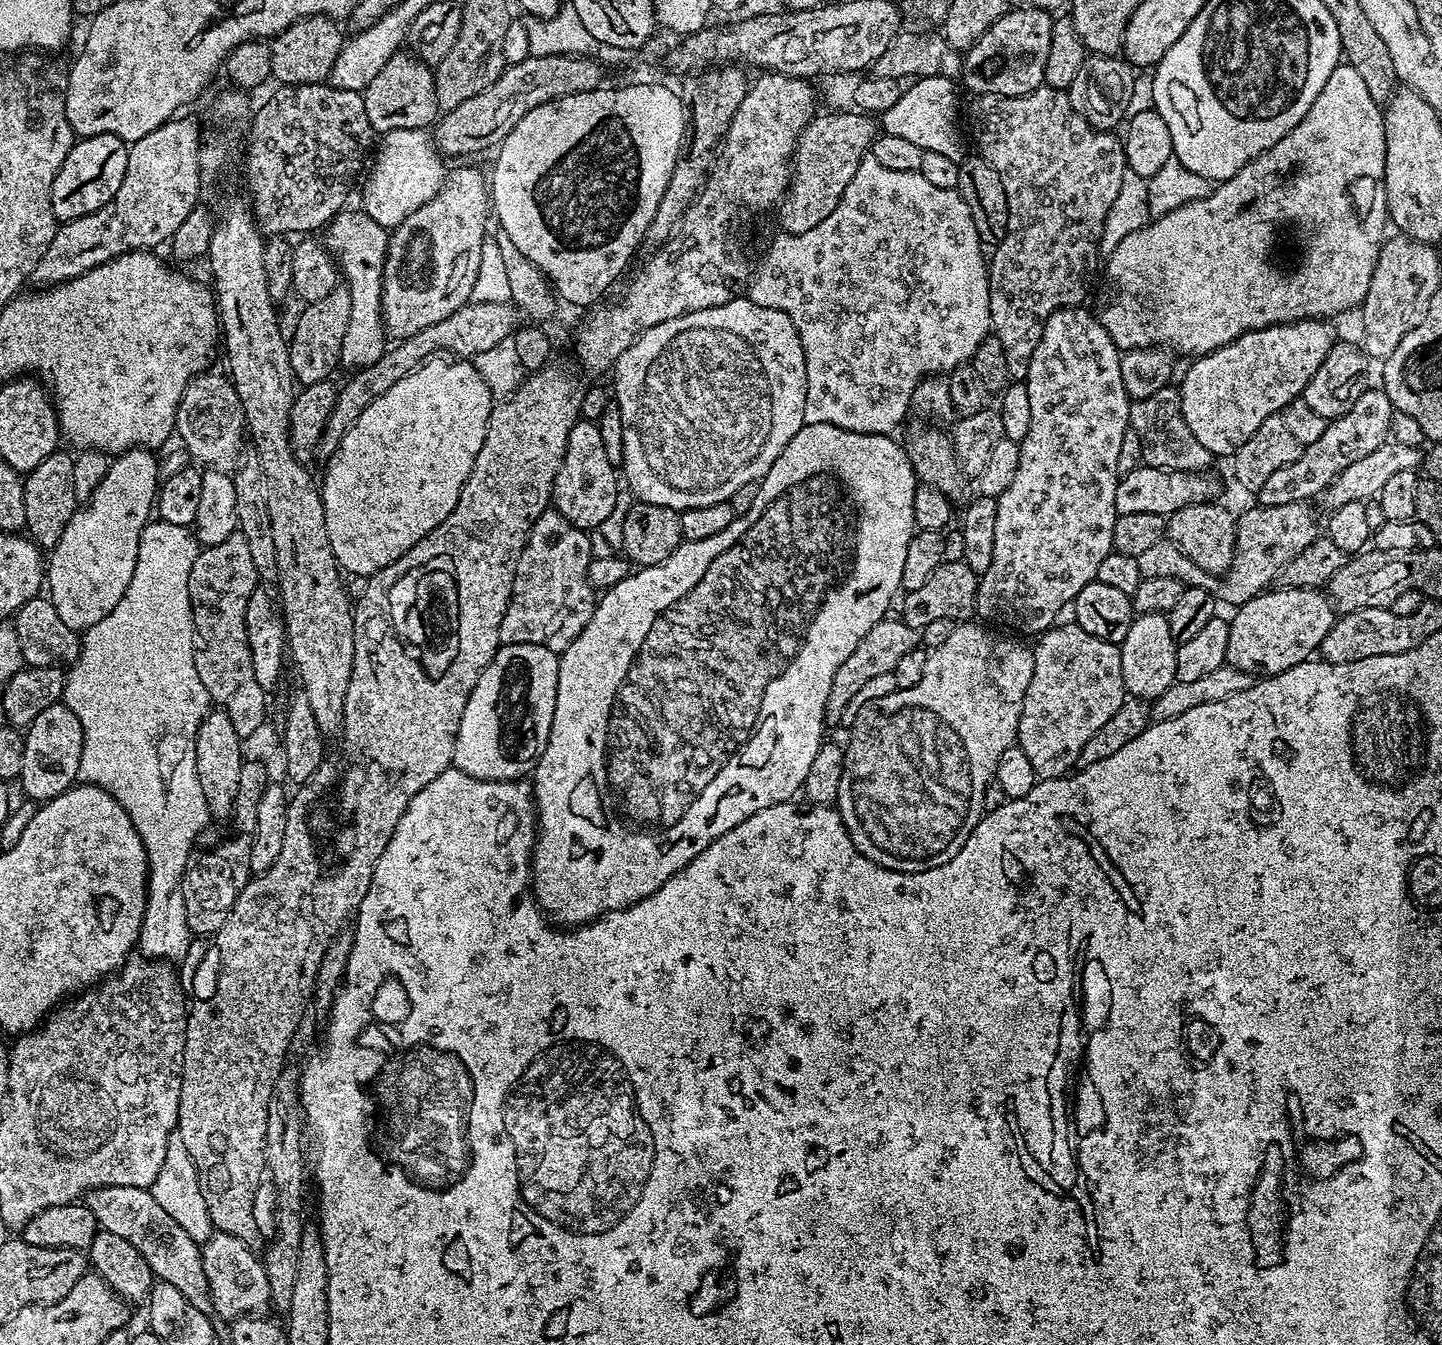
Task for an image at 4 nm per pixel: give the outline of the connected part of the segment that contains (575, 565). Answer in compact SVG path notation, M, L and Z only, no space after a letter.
M549 510L532 523L512 583L512 593L500 627L500 643L541 644L562 654L582 634L596 609L597 593L588 585L591 538L561 512Z

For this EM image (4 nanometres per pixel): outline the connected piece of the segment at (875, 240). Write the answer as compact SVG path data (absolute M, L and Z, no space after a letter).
M871 154L865 155L864 160L854 170L854 178L850 178L850 186L846 186L838 206L834 206L834 210L826 214L826 218L822 218L822 222L818 222L814 230L806 230L806 234L780 234L777 237L765 250L764 257L748 284L746 296L758 306L782 310L782 314L786 314L790 322L794 322L794 330L798 330L806 362L805 424L829 424L862 434L895 433L894 430L903 422L904 415L909 415L911 395L920 380L927 376L952 373L961 364L969 363L978 346L981 346L983 340L992 332L986 248L984 252L980 245L982 233L974 226L970 206L966 206L956 189L933 186L931 182L926 182L926 178L922 178L920 172L889 170Z

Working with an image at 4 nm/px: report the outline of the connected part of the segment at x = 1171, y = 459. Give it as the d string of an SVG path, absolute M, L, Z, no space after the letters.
M1167 386L1145 400L1132 404L1130 426L1142 441L1142 461L1149 468L1165 468L1171 472L1203 473L1204 467L1214 460L1210 450L1194 438L1186 418L1180 413L1180 394L1175 387Z

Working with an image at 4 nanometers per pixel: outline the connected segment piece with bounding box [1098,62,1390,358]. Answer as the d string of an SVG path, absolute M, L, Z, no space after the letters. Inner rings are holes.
M1341 62L1330 74L1330 78L1326 78L1326 86L1322 86L1322 94L1314 98L1314 106L1306 110L1302 122L1298 122L1298 126L1294 126L1294 130L1290 130L1286 138L1282 138L1277 144L1270 146L1270 150L1251 160L1246 167L1238 170L1238 174L1217 183L1209 196L1203 196L1201 200L1191 200L1178 206L1178 210L1170 210L1170 214L1155 217L1144 227L1134 230L1132 234L1126 234L1126 238L1122 238L1122 242L1118 242L1118 246L1114 246L1114 250L1107 253L1108 297L1104 300L1104 309L1098 312L1101 326L1108 331L1112 341L1121 350L1171 346L1177 353L1195 358L1218 350L1234 342L1242 334L1259 328L1269 328L1275 324L1292 324L1295 320L1336 318L1332 316L1338 315L1339 312L1348 312L1351 308L1359 309L1370 290L1372 275L1386 239L1384 227L1389 227L1390 224L1384 189L1385 166L1386 138L1381 105L1376 104L1374 98L1370 98L1370 90L1366 90L1366 82L1362 82L1358 70L1354 70L1346 62ZM1272 220L1304 220L1300 228L1308 232L1308 256L1304 256L1308 264L1300 264L1300 272L1292 272L1292 276L1280 276L1276 268L1268 268L1268 264L1264 264L1264 252L1268 252L1268 236L1272 236Z

